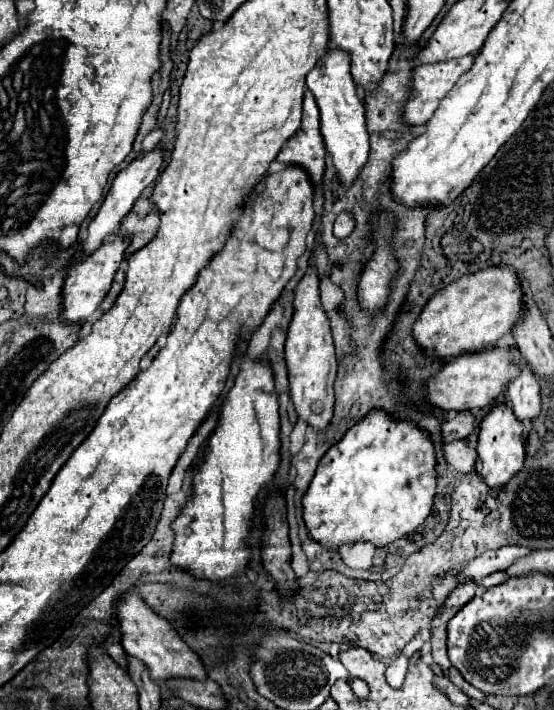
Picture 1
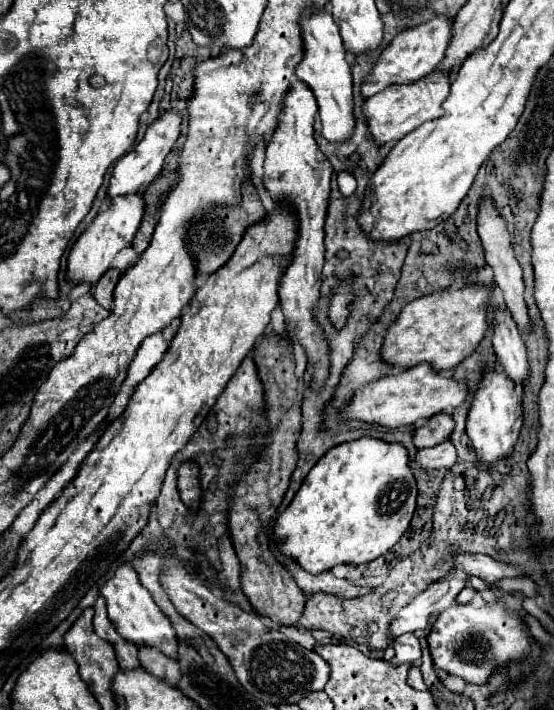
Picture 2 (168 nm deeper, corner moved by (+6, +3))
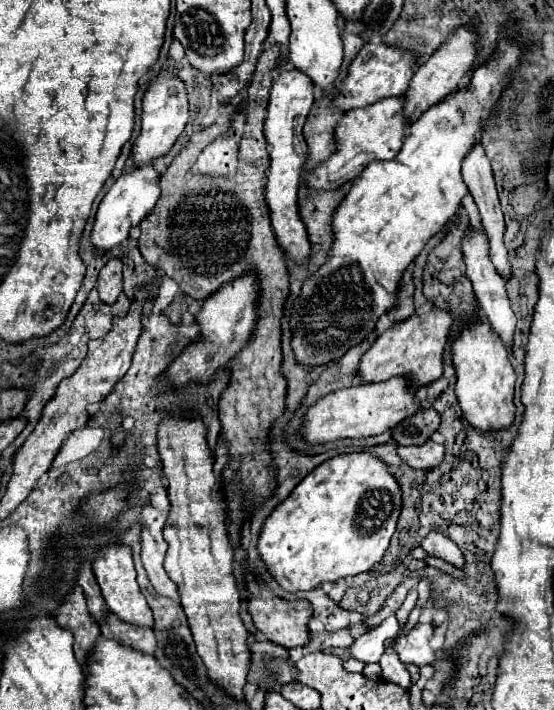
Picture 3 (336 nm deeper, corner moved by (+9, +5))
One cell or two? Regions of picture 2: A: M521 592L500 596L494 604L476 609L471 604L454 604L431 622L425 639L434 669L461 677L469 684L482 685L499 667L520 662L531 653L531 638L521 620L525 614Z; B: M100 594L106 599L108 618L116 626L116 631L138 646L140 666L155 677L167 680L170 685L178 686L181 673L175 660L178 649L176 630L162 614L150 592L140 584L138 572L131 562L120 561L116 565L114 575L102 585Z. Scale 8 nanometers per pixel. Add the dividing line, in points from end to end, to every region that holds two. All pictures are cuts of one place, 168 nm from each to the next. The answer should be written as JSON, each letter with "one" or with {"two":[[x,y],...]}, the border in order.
{"A":"one","B":{"two":[[138,646],[155,646],[161,652],[174,659]]}}

